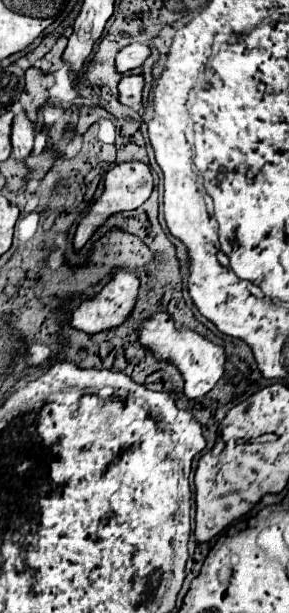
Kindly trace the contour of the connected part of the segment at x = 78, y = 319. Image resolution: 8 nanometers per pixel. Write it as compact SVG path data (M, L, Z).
M117 269L111 277L111 281L99 291L95 293L95 297L91 299L85 299L77 309L71 311L71 317L67 319L67 323L71 327L75 327L77 331L83 331L83 333L101 333L101 331L111 331L119 325L123 325L133 309L135 309L135 301L137 301L137 293L139 293L139 277L127 269Z

